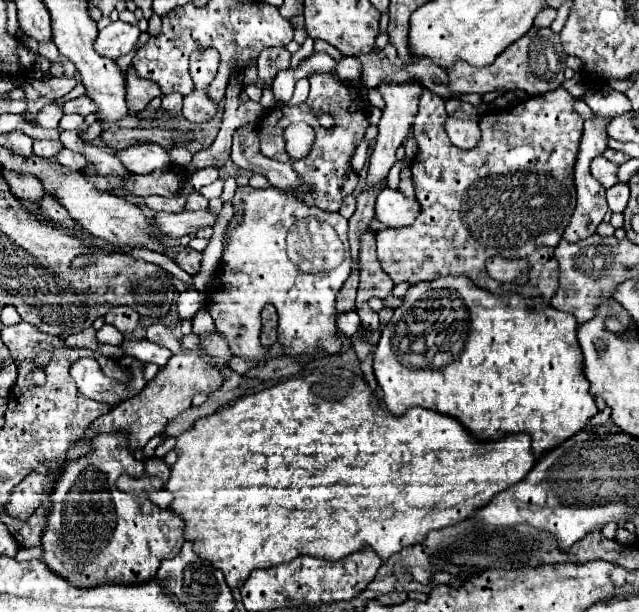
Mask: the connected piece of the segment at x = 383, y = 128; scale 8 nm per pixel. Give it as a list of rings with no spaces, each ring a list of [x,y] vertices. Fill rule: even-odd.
[[[408,80],[408,82],[402,82],[402,84],[396,84],[396,82],[384,82],[378,86],[386,106],[382,110],[382,120],[378,124],[378,138],[374,142],[374,150],[372,150],[372,156],[370,156],[370,166],[368,166],[368,180],[366,180],[366,186],[374,186],[378,184],[382,178],[386,178],[388,170],[392,168],[392,164],[396,162],[396,150],[402,146],[404,138],[408,136],[410,132],[410,126],[412,126],[412,120],[416,116],[416,110],[418,110],[418,98],[422,94],[422,84],[418,80]]]

